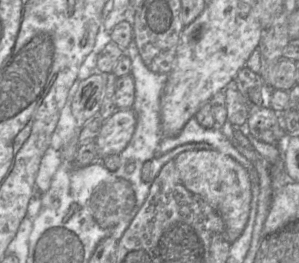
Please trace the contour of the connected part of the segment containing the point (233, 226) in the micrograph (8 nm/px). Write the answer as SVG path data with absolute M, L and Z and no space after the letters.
M214 149L184 151L174 162L183 185L207 201L223 218L227 239L233 243L249 220L252 190L248 171L232 157Z

